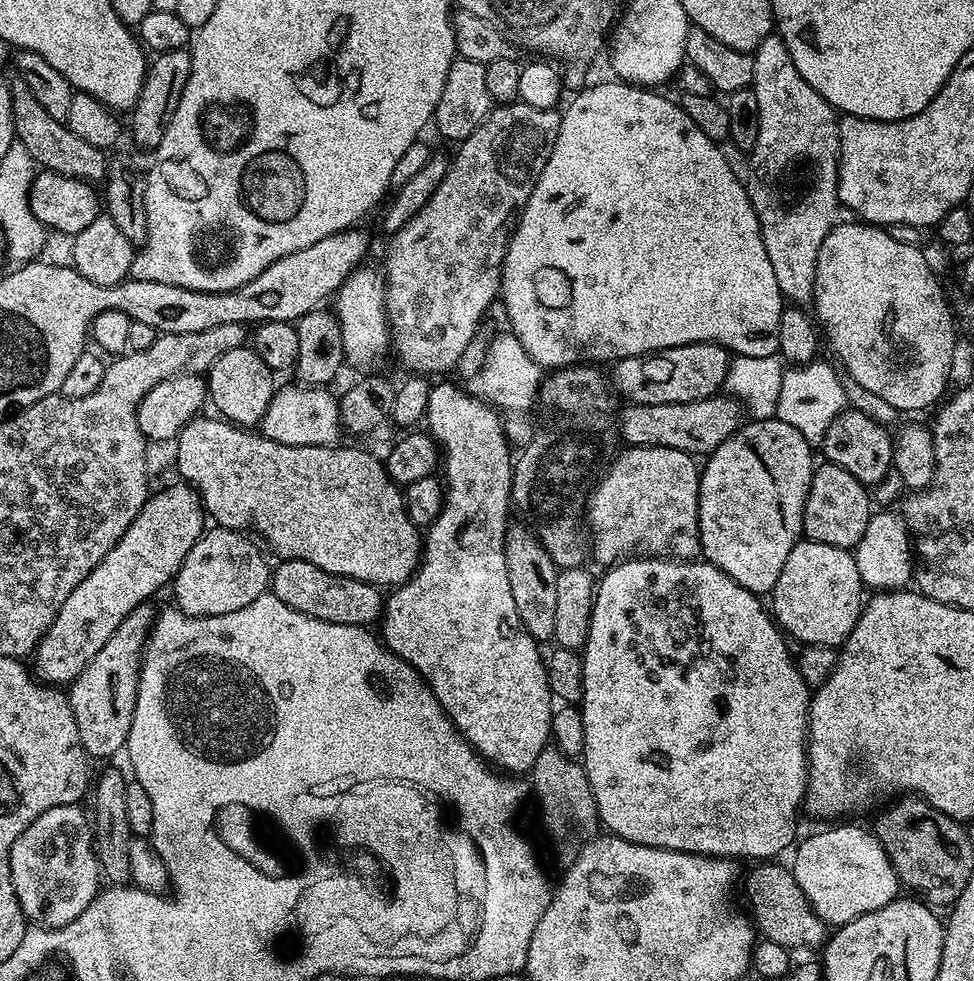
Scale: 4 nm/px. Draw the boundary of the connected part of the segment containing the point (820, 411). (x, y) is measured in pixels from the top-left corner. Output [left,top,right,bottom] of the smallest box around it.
[775,358,849,446]

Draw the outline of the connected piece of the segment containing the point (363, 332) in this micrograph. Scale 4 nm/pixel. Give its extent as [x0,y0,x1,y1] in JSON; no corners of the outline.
[334,266,390,356]

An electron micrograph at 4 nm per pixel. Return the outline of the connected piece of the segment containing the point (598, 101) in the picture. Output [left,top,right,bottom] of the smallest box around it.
[502,82,786,370]

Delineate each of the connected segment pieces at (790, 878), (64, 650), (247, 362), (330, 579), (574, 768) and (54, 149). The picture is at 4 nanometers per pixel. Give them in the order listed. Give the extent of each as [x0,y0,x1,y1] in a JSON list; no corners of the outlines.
[[744,862,826,950],[34,483,206,686],[206,346,274,429],[270,560,386,626],[530,746,601,862],[11,78,109,184]]

